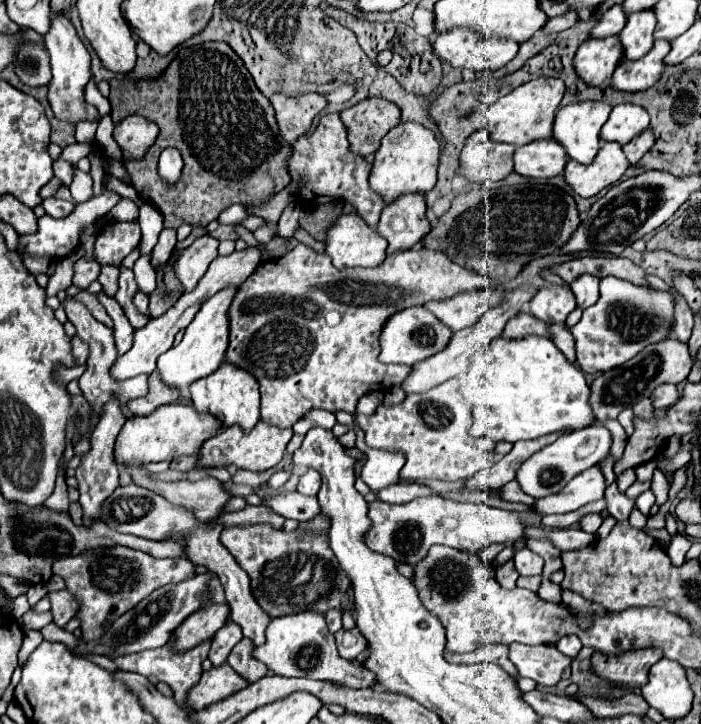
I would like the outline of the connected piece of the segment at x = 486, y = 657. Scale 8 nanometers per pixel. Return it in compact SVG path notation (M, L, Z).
M486 644L486 646L480 646L472 652L464 652L464 654L446 652L446 660L448 662L492 662L492 664L502 666L508 674L518 676L516 666L508 660L508 646L504 646L504 644Z

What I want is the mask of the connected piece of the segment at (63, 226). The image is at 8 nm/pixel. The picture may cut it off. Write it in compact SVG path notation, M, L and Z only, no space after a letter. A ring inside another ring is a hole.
M104 192L102 196L94 196L86 202L80 202L76 204L76 208L64 216L64 218L52 218L48 214L44 214L42 218L38 218L38 230L34 234L20 234L18 240L20 240L20 248L30 254L30 256L48 256L48 258L56 258L56 260L62 260L66 258L70 252L76 252L78 246L80 246L80 236L82 232L92 226L96 222L96 218L108 214L112 210L112 206L120 200L120 194L116 192Z

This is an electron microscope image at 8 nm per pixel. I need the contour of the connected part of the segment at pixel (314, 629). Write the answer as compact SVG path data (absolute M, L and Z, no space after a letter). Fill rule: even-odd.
M298 612L280 618L272 618L266 628L266 644L254 650L254 656L278 676L304 676L312 680L332 680L348 688L370 688L376 684L376 676L368 670L356 668L352 662L338 654L334 634L326 626L326 618L320 612Z

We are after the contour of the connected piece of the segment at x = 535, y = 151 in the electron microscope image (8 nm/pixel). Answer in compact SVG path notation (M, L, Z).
M534 140L514 152L514 170L528 178L552 178L564 172L568 162L566 150L558 140Z

